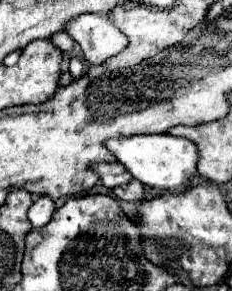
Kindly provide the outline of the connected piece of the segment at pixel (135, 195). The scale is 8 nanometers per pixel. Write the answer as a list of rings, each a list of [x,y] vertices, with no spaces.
[[[129,181],[121,187],[115,187],[113,189],[115,197],[121,199],[121,201],[131,201],[131,203],[141,203],[145,199],[145,189],[139,181]]]

